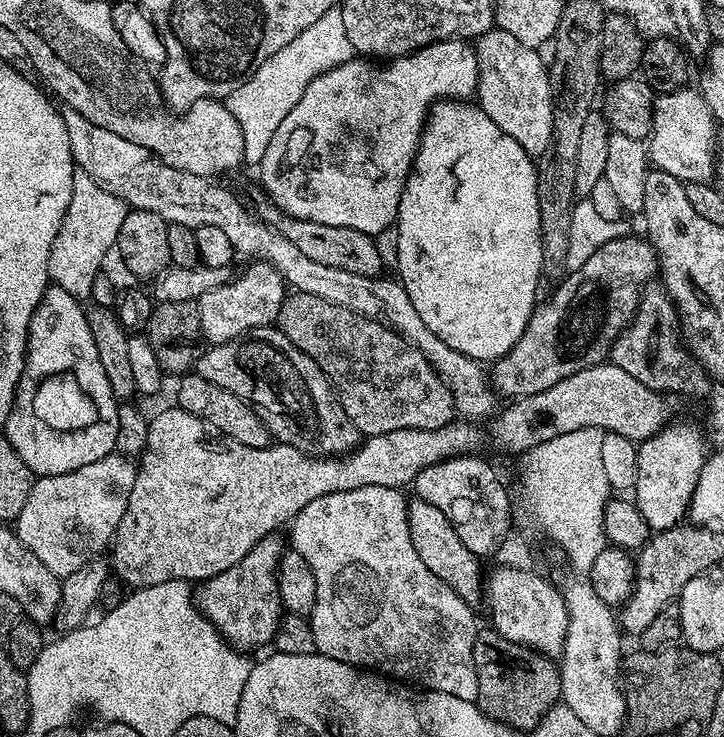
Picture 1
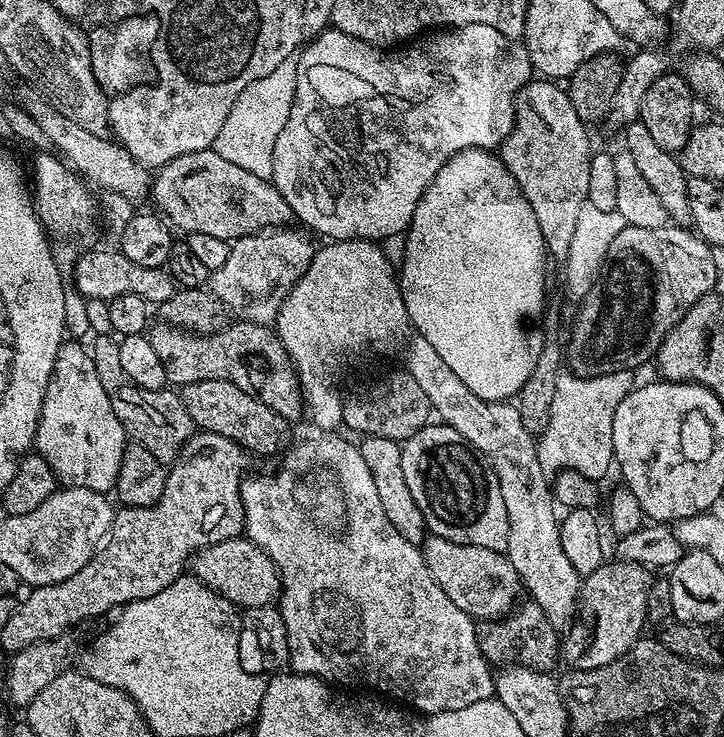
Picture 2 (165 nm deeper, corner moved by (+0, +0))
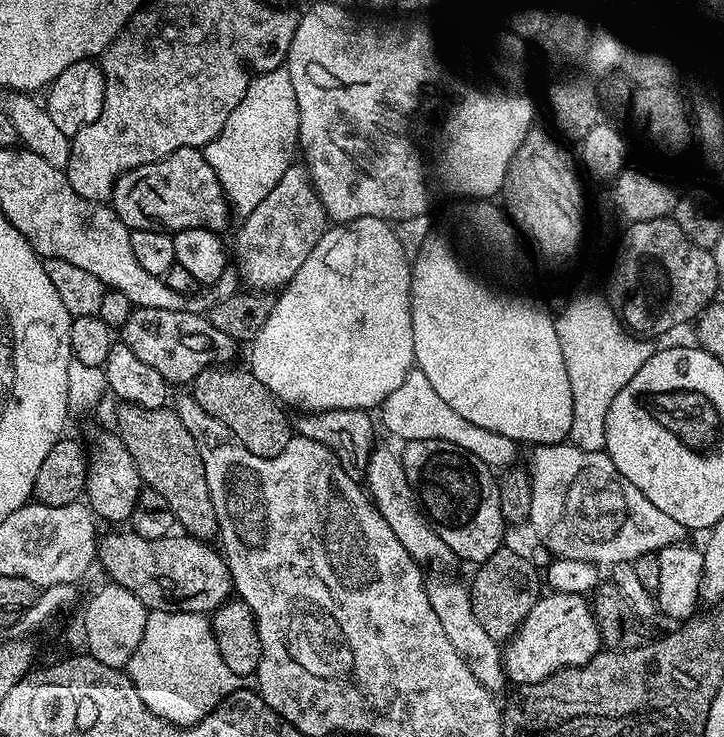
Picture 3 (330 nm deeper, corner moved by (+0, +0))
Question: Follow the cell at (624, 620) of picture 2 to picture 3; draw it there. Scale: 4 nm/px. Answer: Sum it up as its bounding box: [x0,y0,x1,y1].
[502,591,602,685]

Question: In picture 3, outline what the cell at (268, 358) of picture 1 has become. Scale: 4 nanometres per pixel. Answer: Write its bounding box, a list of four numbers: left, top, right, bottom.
[122,307,238,386]

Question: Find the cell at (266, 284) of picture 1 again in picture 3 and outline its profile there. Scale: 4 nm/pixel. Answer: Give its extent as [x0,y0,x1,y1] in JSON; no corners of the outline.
[234,166,326,290]

